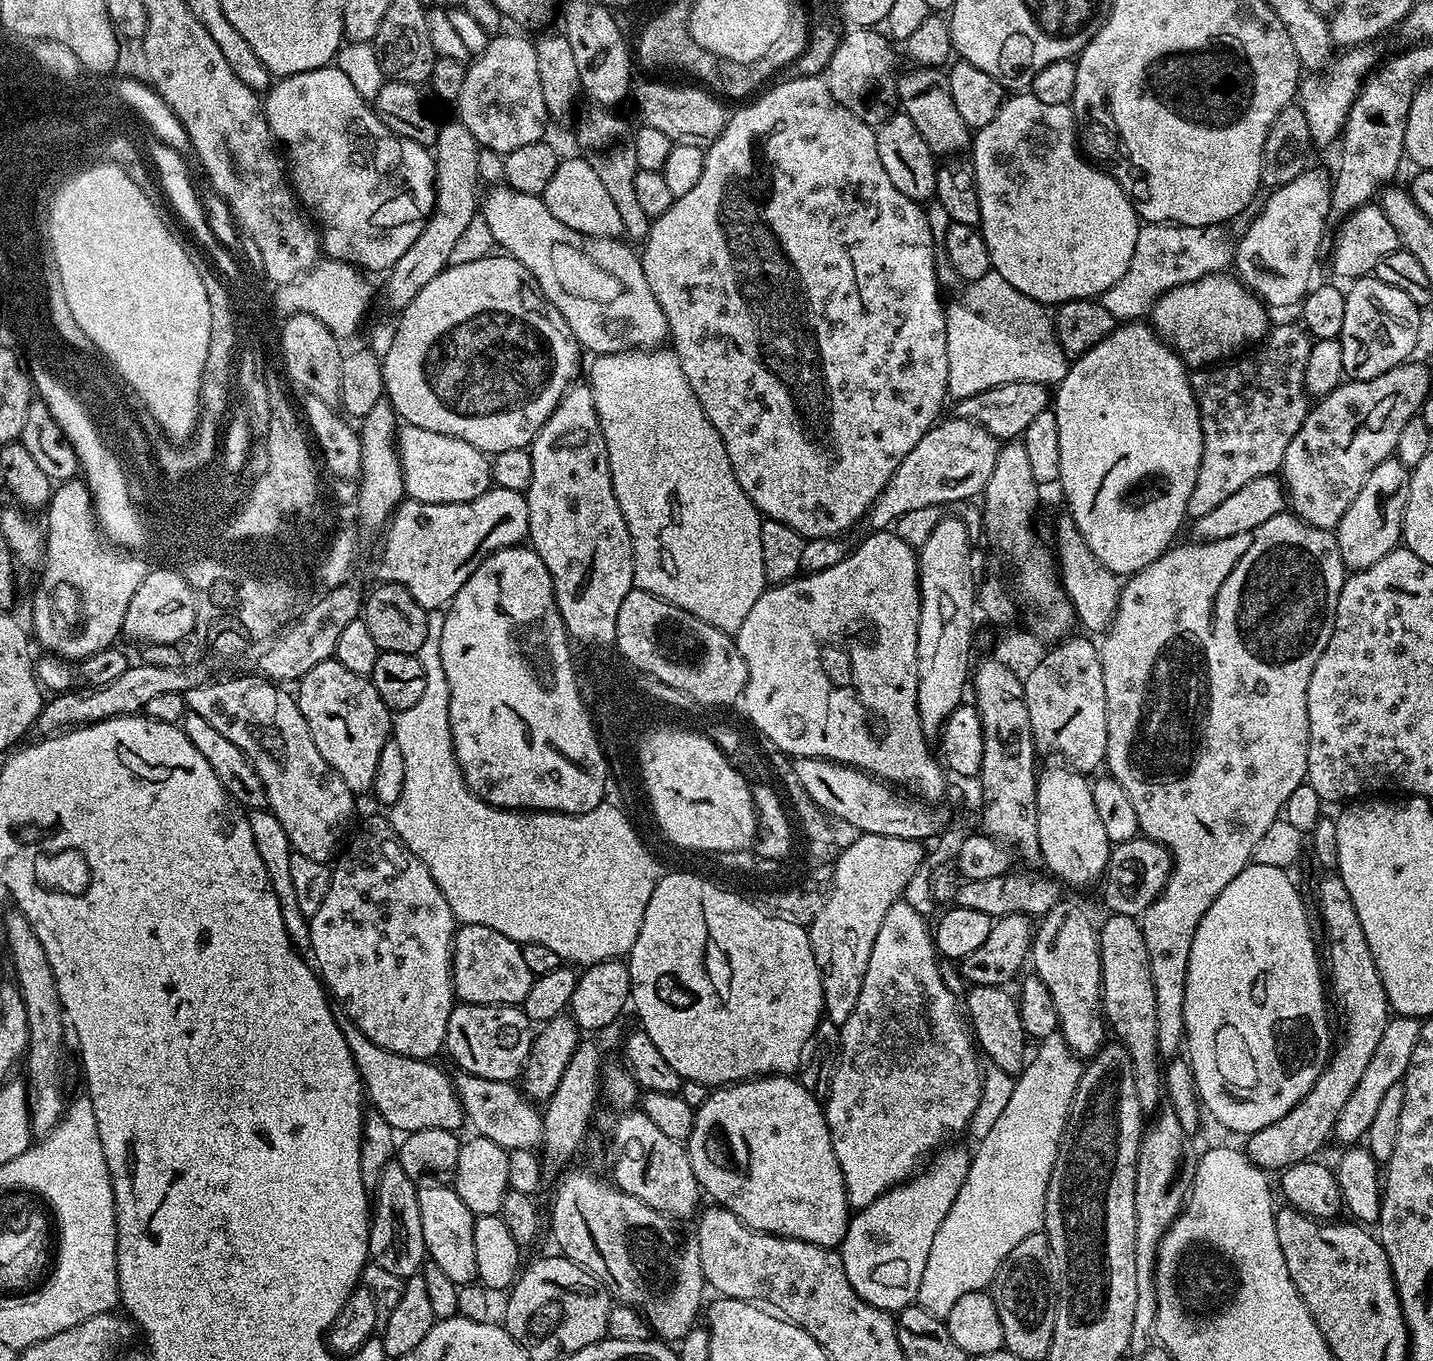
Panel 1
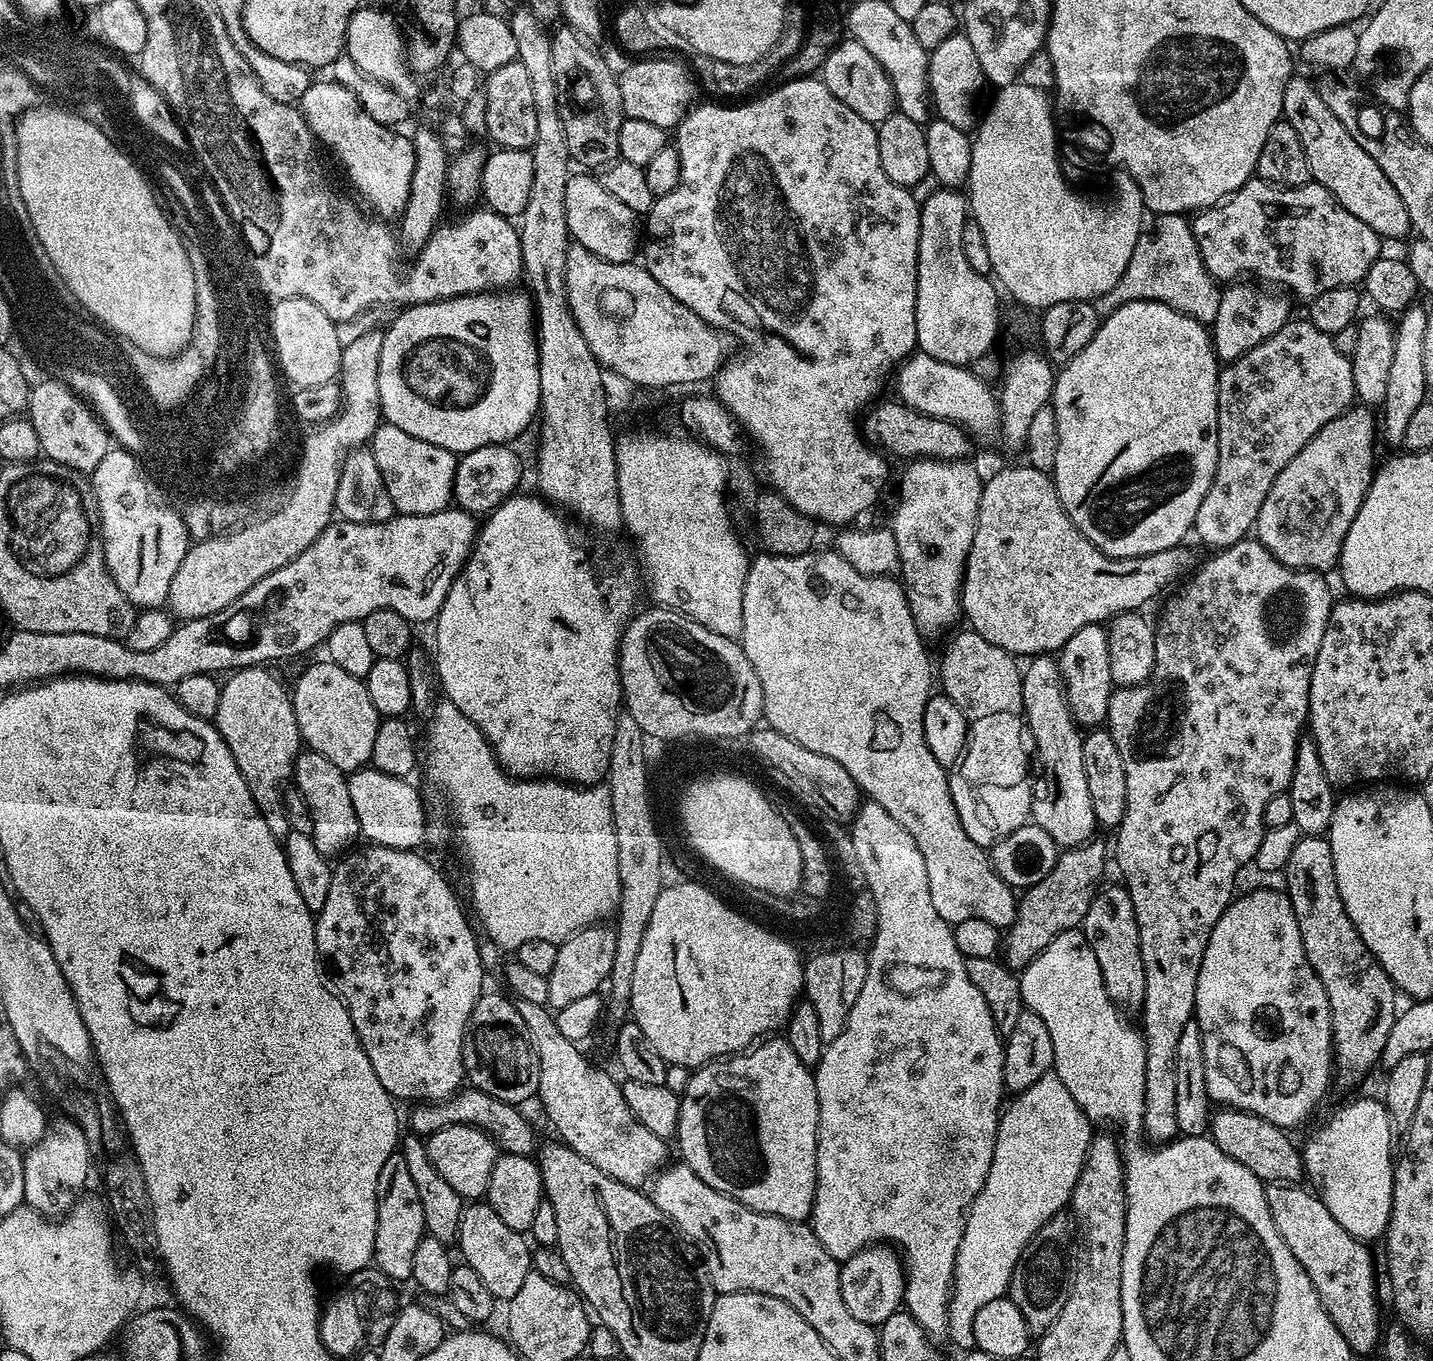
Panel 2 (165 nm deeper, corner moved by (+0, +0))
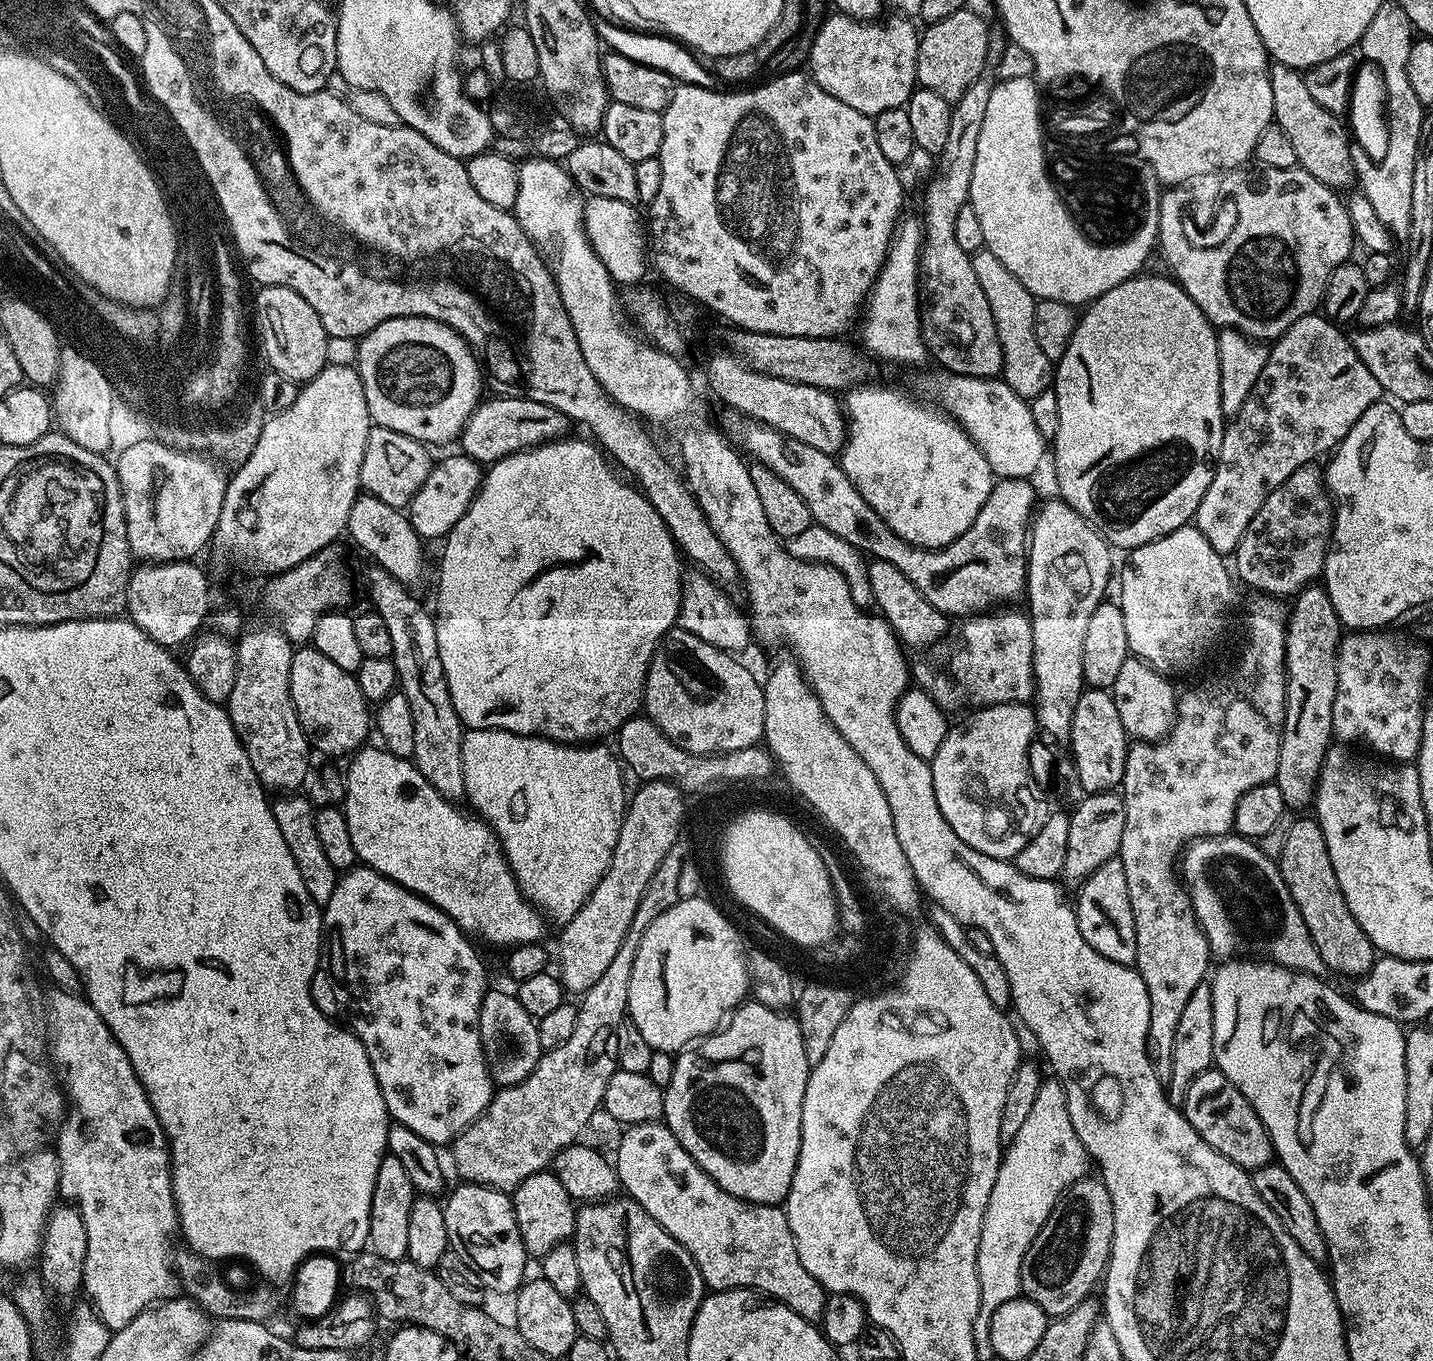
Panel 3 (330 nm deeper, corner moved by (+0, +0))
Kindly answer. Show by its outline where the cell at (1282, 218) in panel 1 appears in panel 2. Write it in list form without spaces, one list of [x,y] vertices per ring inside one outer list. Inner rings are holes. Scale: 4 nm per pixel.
[[[1232,282],[1223,289],[1217,317],[1210,325],[1212,343],[1221,361],[1237,360],[1242,354],[1254,350],[1254,346],[1266,342],[1266,338],[1278,334],[1278,330],[1282,330],[1282,326],[1288,323],[1289,297],[1284,294],[1275,296],[1272,292],[1275,291],[1252,282]]]

